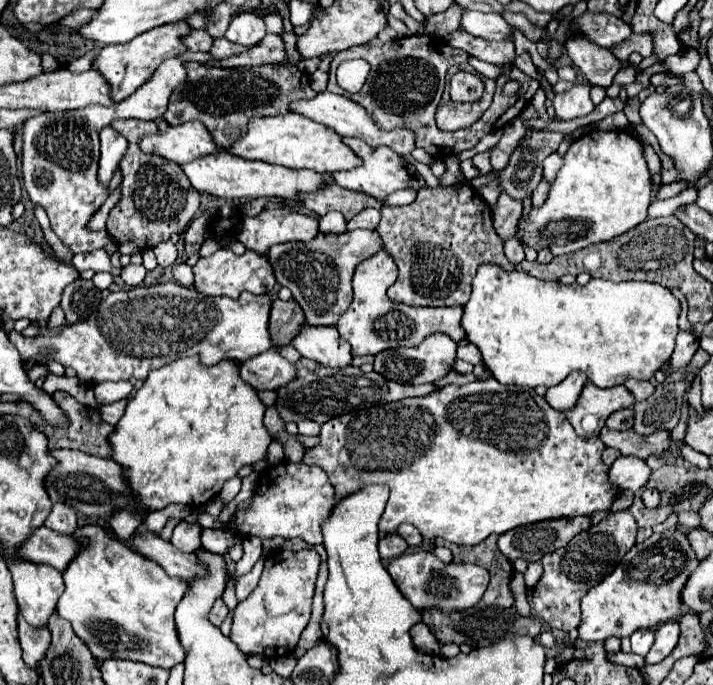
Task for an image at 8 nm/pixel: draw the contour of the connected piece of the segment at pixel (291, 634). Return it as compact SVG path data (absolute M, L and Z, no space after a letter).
M282 549L266 555L258 587L234 609L230 639L244 655L266 655L266 649L278 653L290 653L296 649L300 633L310 621L318 565L320 557L314 549Z

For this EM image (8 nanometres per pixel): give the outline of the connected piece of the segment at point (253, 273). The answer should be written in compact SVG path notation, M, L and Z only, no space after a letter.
M218 249L208 257L198 259L192 267L194 271L194 289L204 295L226 295L230 299L238 299L242 291L250 293L268 293L276 285L272 267L268 265L266 255L258 255L254 251L246 251L244 255L234 255L230 249Z

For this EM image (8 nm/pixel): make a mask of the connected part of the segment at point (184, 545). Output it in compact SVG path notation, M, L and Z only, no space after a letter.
M180 521L172 535L172 545L180 551L196 551L200 549L200 525L190 521Z

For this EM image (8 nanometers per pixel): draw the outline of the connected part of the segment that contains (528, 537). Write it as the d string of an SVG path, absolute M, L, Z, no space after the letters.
M588 517L540 521L502 533L498 537L498 547L510 561L540 561L546 553L564 547L574 535L588 527Z

